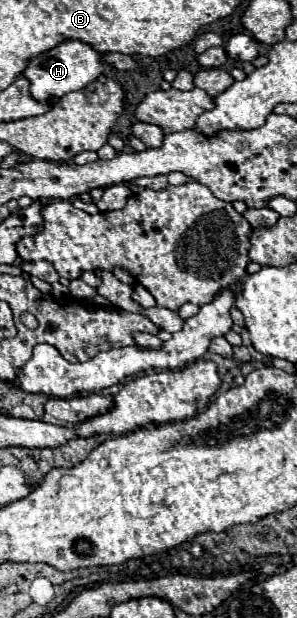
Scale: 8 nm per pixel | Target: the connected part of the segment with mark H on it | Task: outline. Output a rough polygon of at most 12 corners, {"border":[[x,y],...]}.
{"border":[[68,40],[28,60],[38,102],[58,102],[104,72],[92,46]]}

